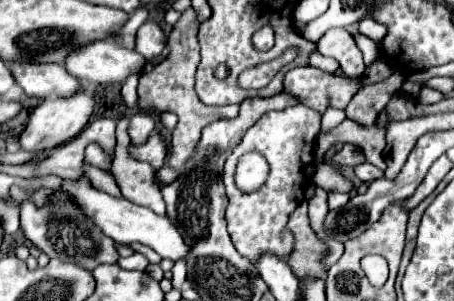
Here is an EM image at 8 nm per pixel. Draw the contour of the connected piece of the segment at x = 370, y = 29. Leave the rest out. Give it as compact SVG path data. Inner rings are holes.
M365 17L365 19L359 23L359 31L361 31L363 35L367 35L369 39L373 39L373 41L377 43L379 51L383 51L383 39L385 39L385 35L387 35L387 27L385 27L385 25L377 23L373 17Z

